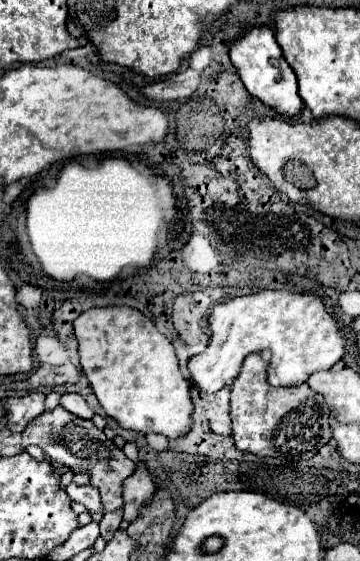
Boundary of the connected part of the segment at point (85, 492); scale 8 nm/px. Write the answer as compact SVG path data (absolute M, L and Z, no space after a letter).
M70 483L68 489L66 489L68 497L72 501L78 501L82 503L90 513L102 513L102 503L100 503L100 495L98 495L98 489L94 489L92 485L74 485Z

